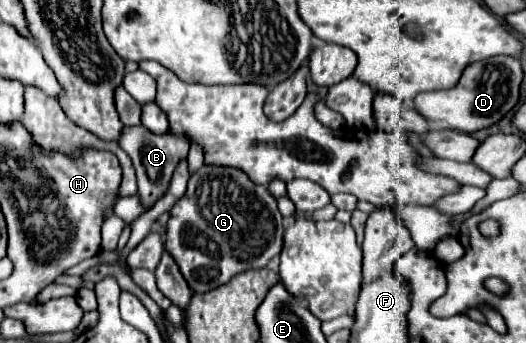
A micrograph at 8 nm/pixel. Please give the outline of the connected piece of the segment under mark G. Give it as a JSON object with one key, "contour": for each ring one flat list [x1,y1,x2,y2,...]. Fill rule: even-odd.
{"contour":[[207,167,199,169,189,179,185,197,181,197,171,209,171,219,167,223,167,241,165,249,177,261,185,281,195,293,207,293,219,285,225,285,233,275,239,275,249,269,263,269,269,259,279,255,283,245,283,217,277,209,275,197,261,185,255,185,239,173,239,169,219,169]]}

